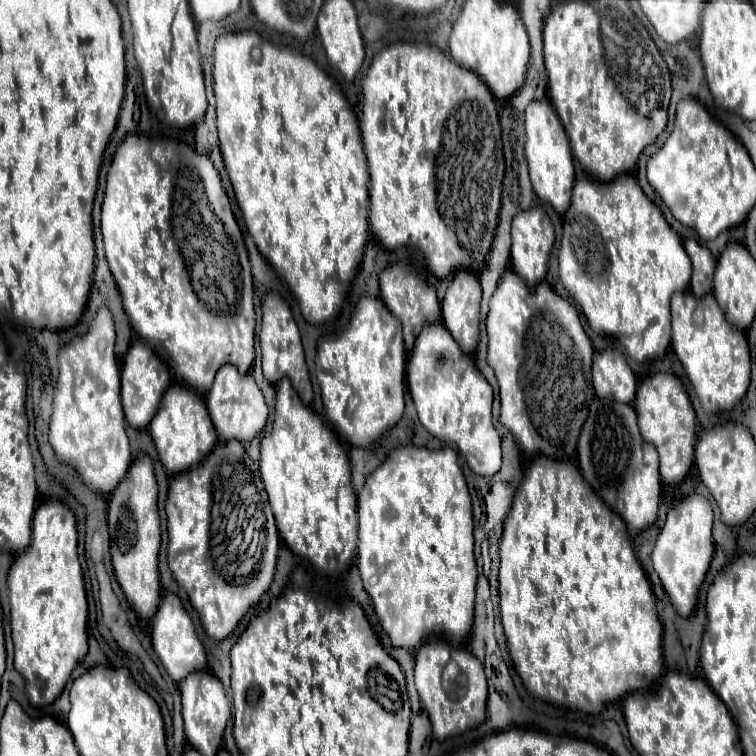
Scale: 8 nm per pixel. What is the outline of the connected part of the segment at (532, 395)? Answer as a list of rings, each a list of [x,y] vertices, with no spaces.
[[[506,269],[498,289],[490,299],[490,311],[486,317],[488,333],[488,365],[494,369],[500,385],[500,421],[512,431],[520,449],[528,455],[546,453],[552,459],[574,459],[576,443],[586,421],[590,401],[594,397],[592,387],[592,343],[586,335],[580,315],[570,301],[556,295],[554,289],[544,281],[538,287],[526,287],[518,273]]]

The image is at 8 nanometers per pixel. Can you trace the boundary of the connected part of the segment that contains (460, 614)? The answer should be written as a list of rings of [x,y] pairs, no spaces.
[[[400,445],[392,449],[386,457],[388,461],[382,461],[380,467],[376,467],[370,477],[366,479],[362,491],[358,493],[358,569],[364,581],[364,587],[374,603],[374,611],[384,627],[384,631],[390,635],[390,641],[394,647],[414,649],[420,645],[430,633],[442,635],[446,641],[458,645],[462,643],[470,629],[472,629],[472,617],[474,617],[474,591],[476,591],[476,561],[474,561],[474,537],[472,537],[472,503],[466,487],[466,479],[462,479],[462,469],[458,465],[458,455],[454,449],[426,449],[418,445]]]

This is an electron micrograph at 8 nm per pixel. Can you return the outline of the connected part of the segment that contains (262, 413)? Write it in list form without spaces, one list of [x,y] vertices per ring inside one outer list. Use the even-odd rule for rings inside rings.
[[[226,363],[218,369],[214,385],[206,397],[206,405],[208,405],[210,417],[214,419],[218,437],[222,441],[238,439],[240,443],[248,443],[264,429],[266,419],[268,419],[268,407],[266,407],[264,395],[260,391],[260,387],[256,385],[254,377],[250,373],[240,375],[238,369],[230,363]]]

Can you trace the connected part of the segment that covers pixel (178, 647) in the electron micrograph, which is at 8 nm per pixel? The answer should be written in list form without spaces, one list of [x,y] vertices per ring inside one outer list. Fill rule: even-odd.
[[[170,591],[162,593],[158,611],[154,613],[150,625],[152,625],[152,645],[154,645],[154,651],[156,651],[158,659],[162,661],[164,669],[168,671],[168,675],[176,683],[182,681],[190,671],[198,671],[198,669],[206,667],[204,647],[202,647],[202,643],[200,643],[200,639],[196,635],[196,629],[194,629],[194,623],[190,619],[190,615],[184,609],[182,599],[176,593],[170,593]]]

